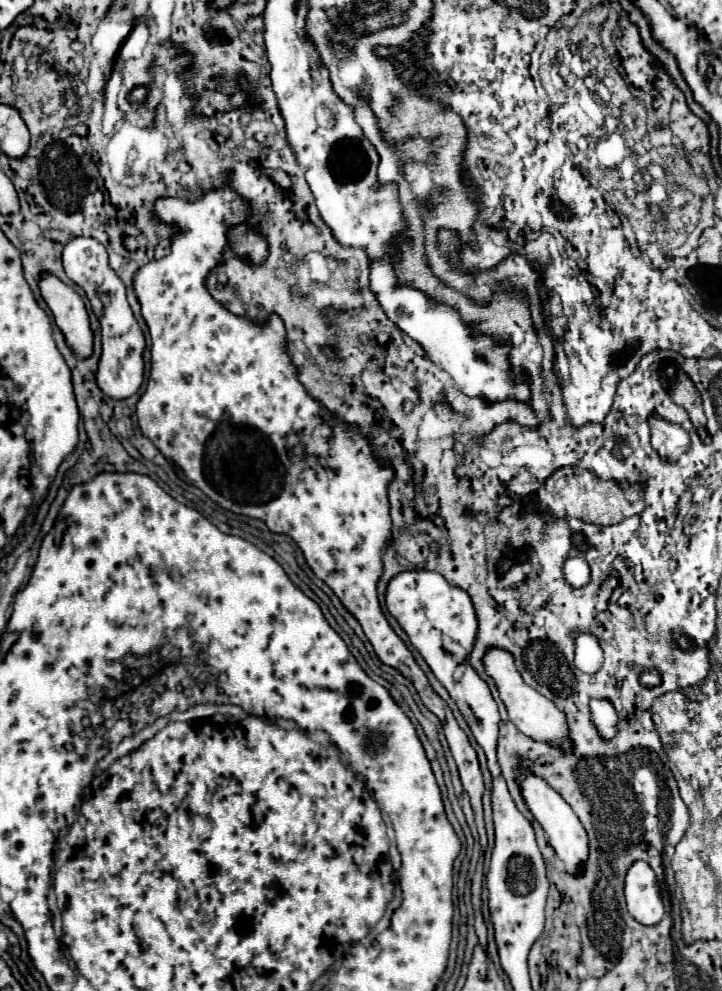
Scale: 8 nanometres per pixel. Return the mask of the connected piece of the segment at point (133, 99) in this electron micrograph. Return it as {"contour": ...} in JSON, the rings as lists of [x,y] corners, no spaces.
{"contour":[[[137,85],[129,91],[129,103],[143,105],[147,101],[147,95],[149,95],[149,87],[147,85]]]}

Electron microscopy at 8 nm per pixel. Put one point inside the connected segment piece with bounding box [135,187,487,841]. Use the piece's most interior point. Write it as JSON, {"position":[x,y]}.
{"position":[337,512]}

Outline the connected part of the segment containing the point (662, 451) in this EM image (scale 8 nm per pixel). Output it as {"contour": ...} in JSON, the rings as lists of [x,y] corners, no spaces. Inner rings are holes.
{"contour":[[[657,415],[651,417],[651,445],[661,457],[679,459],[689,449],[689,433],[675,423],[669,423]]]}

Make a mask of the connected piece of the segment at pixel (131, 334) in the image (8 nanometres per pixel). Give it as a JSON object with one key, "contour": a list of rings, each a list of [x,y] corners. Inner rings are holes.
{"contour":[[[77,237],[69,245],[65,245],[65,249],[63,249],[63,267],[65,267],[65,273],[69,275],[69,279],[85,291],[85,295],[87,295],[87,299],[89,299],[89,303],[91,303],[91,307],[93,307],[93,311],[95,311],[95,315],[99,317],[99,323],[101,323],[101,343],[103,343],[101,349],[103,351],[101,351],[99,365],[97,365],[97,385],[99,385],[99,389],[111,399],[127,399],[127,397],[135,395],[139,391],[141,379],[143,379],[145,341],[141,339],[141,327],[137,325],[133,311],[131,311],[129,303],[125,301],[125,285],[109,266],[105,246],[97,239]]]}

